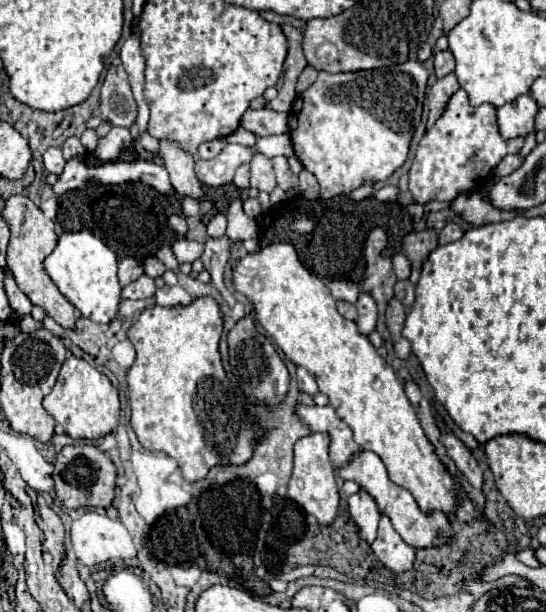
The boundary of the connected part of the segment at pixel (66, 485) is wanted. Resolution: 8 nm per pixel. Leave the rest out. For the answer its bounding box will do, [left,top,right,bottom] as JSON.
[53,444,117,510]

